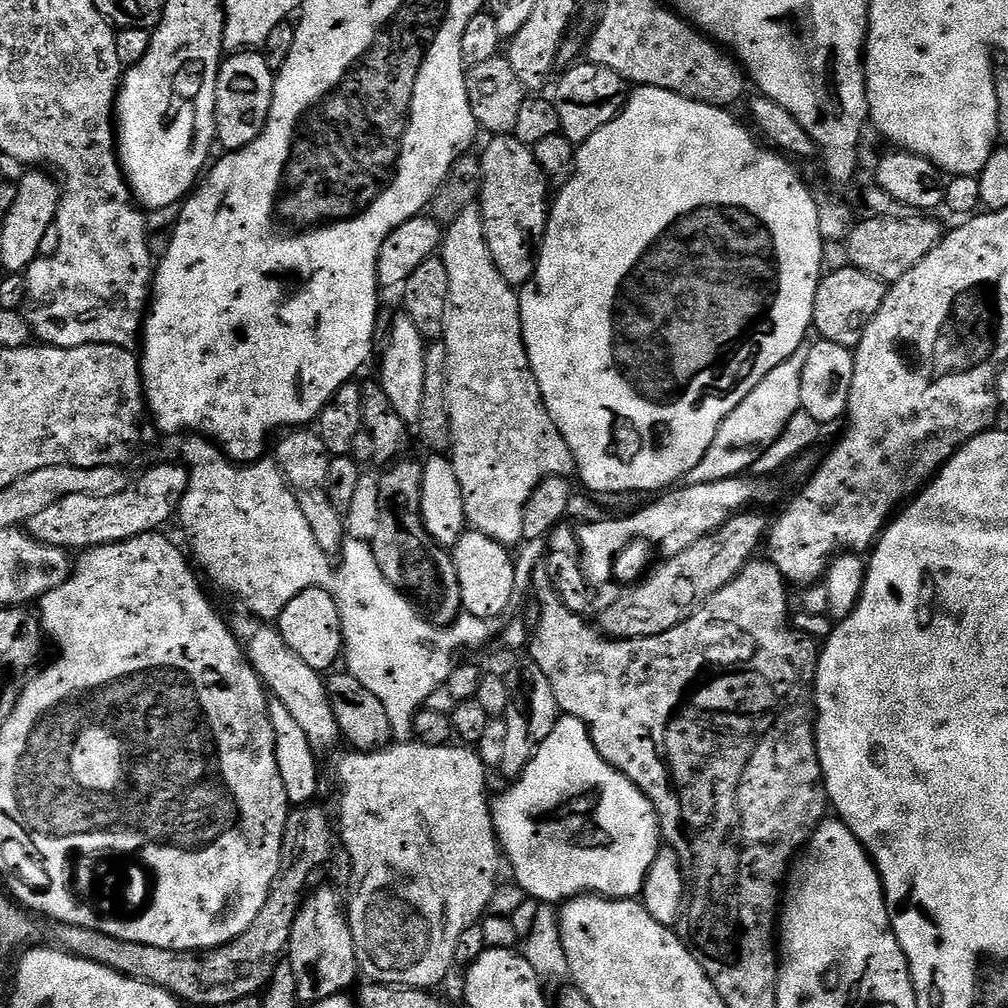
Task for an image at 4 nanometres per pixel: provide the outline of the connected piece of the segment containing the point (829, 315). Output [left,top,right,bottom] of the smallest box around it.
[812,266,885,350]

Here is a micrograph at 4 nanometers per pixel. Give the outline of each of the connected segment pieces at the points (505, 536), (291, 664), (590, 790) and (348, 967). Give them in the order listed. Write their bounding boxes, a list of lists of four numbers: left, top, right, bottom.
[[442,203,576,546],[234,618,342,749],[491,715,662,905],[286,886,357,1006]]

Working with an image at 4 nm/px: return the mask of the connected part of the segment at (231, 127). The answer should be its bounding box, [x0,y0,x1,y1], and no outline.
[216,50,275,150]

